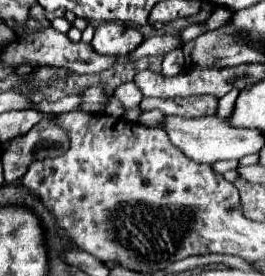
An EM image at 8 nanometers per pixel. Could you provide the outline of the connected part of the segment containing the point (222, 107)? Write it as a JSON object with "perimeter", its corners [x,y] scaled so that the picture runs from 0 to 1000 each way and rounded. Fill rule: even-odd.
{"perimeter":[[[883,319],[823,366],[823,395],[815,417],[857,435],[879,402],[887,366],[902,344],[902,326]]]}

